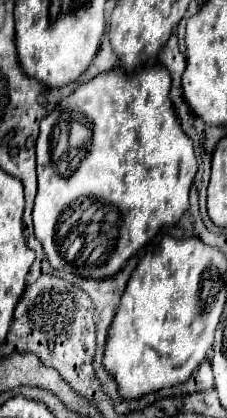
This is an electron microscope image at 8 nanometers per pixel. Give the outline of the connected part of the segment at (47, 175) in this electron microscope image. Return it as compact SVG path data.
M147 65L133 73L111 69L75 89L69 97L71 107L91 121L93 137L87 159L79 163L71 177L61 177L53 167L51 133L39 133L35 145L39 189L33 203L33 225L35 237L41 241L53 269L59 269L53 241L55 225L61 211L75 201L101 197L121 209L121 241L117 241L117 253L113 253L105 265L95 267L95 279L113 277L163 225L177 223L187 211L197 161L193 141L181 131L169 89L171 77L163 65Z

